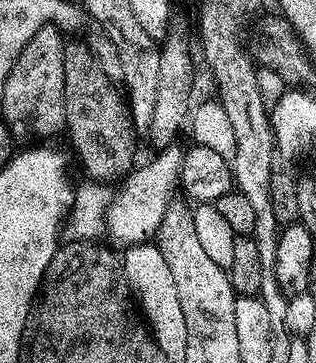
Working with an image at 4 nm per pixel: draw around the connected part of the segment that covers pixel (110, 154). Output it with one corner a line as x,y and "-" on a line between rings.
69,40
64,47
64,102
66,103
66,133
72,136
72,145
84,164
84,169
89,178
99,179
101,182
109,182
110,177
123,178
133,168
132,162
132,137
133,130
126,118
126,105
119,88
98,67
98,59
92,54
92,48
87,40

